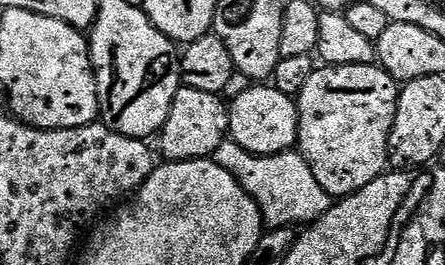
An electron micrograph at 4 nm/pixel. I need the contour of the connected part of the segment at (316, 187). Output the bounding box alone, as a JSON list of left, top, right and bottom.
[213,140,333,227]

